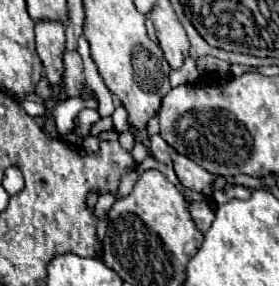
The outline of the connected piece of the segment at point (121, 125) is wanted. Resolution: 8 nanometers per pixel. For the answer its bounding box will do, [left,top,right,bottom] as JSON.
[112,103,130,133]

